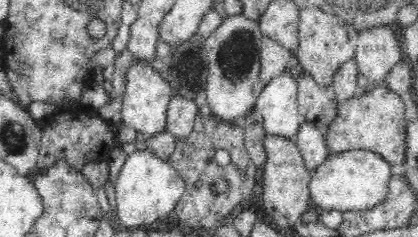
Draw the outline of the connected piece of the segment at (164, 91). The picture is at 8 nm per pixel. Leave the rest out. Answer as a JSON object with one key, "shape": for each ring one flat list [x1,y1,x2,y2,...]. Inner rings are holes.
{"shape":[[132,63,125,79,125,93,122,97,121,115,125,125,145,136,152,136,166,129,166,111,172,98,171,87,167,79,162,79,159,72,150,63]]}

